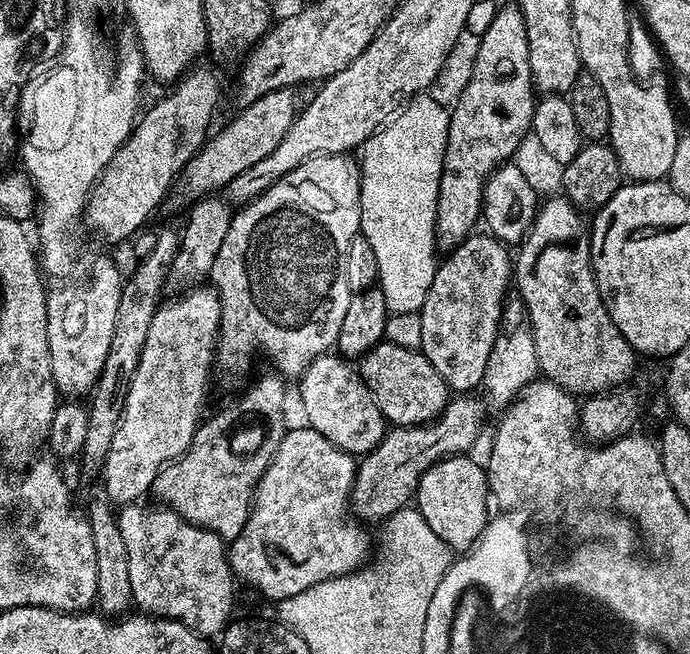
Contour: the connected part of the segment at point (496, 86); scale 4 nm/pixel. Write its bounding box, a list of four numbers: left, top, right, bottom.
[436,3,537,254]

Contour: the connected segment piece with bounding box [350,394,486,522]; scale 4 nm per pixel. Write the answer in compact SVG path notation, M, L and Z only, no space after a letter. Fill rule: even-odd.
M456 394L449 399L448 405L442 409L439 416L431 420L429 424L396 426L385 431L379 446L359 461L356 482L352 486L351 511L361 521L377 520L377 522L383 522L398 509L409 507L413 503L416 487L420 485L422 474L426 474L426 470L430 470L430 466L434 466L439 460L445 460L447 456L458 456L473 451L471 448L475 446L476 439L479 438L480 431L484 428L484 408L486 409L485 401L479 395Z

